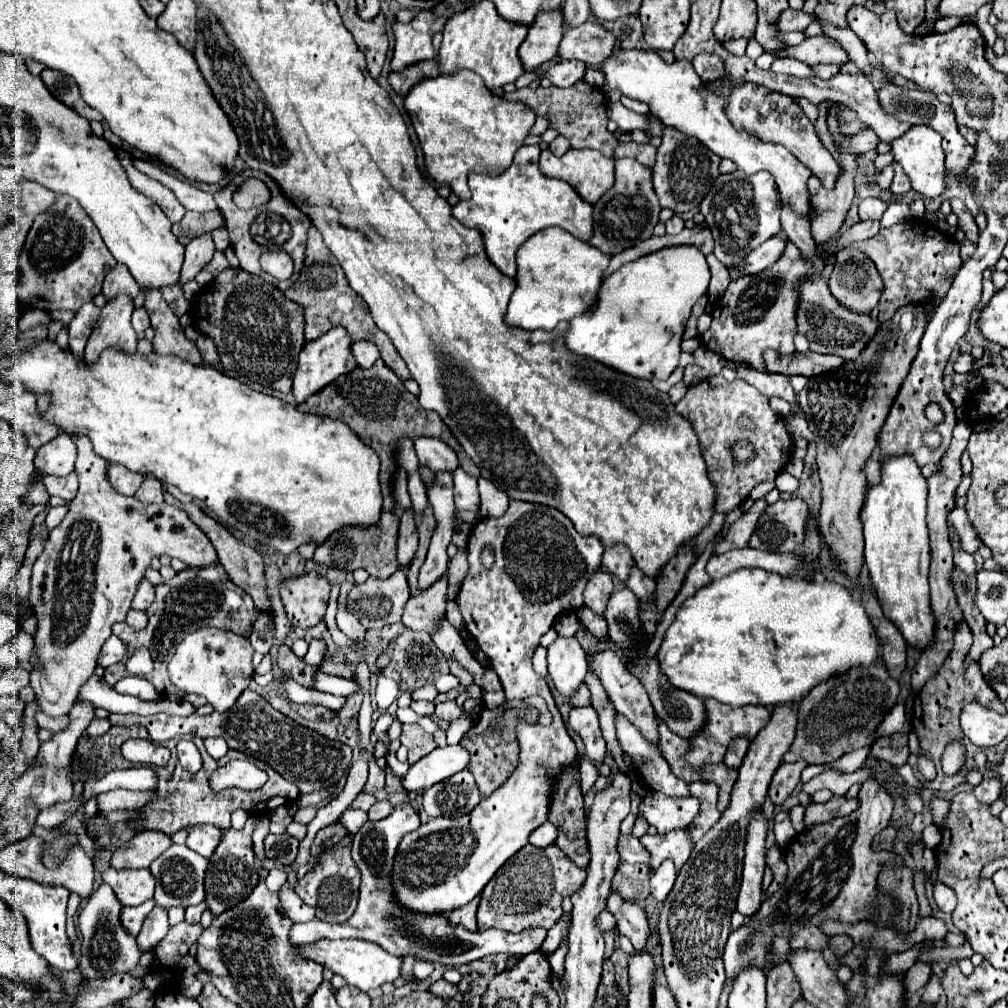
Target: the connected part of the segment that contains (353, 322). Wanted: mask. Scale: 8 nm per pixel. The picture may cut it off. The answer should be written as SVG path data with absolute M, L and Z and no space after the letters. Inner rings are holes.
M311 227L309 229L309 235L307 235L307 249L305 249L305 269L301 271L301 277L297 279L297 283L285 291L285 295L299 303L303 309L305 309L305 339L307 341L313 341L313 339L319 339L321 335L325 335L329 329L341 325L349 331L349 337L351 341L371 341L377 345L377 349L381 351L381 359L383 363L395 371L397 377L401 377L403 381L411 379L413 375L409 375L409 369L405 365L405 361L397 355L395 347L391 345L389 337L373 323L373 317L367 309L367 303L349 287L347 279L345 279L345 273L341 269L341 265L337 263L337 259L333 257L333 253L325 247L323 239L321 239L321 233Z

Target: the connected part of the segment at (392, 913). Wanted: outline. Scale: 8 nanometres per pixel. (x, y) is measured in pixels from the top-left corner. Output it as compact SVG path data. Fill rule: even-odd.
M399 803L395 805L393 813L381 821L367 821L359 833L353 837L353 861L357 863L361 871L361 895L359 905L353 917L345 923L325 923L319 919L313 919L305 925L295 925L289 931L291 943L315 943L319 939L367 939L377 945L381 945L387 953L395 957L405 957L409 953L421 953L411 955L415 959L423 961L435 961L441 965L461 965L471 963L477 959L483 959L487 955L495 953L509 953L509 955L527 955L537 951L545 937L547 929L543 927L529 927L521 933L505 933L499 929L487 929L483 933L469 933L463 927L451 927L443 915L417 915L411 911L401 909L393 901L393 887L391 887L391 869L393 869L393 857L399 845L399 839L413 829L421 825L419 815L411 803Z

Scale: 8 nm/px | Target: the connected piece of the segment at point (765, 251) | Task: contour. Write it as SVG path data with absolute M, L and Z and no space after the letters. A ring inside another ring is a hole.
M779 231L773 239L769 239L769 241L765 241L761 247L757 247L757 249L753 249L749 255L747 255L747 259L743 261L743 265L737 265L737 267L729 267L729 277L731 277L731 281L735 281L735 279L739 279L739 277L743 277L743 275L755 275L755 273L759 273L759 271L763 271L765 267L769 267L769 265L773 265L779 257L781 257L781 253L783 253L783 249L785 249L785 231Z

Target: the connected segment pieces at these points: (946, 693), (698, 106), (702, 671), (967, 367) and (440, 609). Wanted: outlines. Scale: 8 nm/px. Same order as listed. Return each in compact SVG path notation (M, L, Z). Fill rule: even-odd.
M959 623L959 625L957 625L957 631L955 631L955 647L953 647L953 651L949 653L949 657L945 659L945 663L943 663L943 667L937 671L937 675L935 675L933 679L929 679L929 681L923 685L923 689L917 693L915 703L913 703L913 711L915 711L915 713L913 713L913 731L917 733L921 751L929 751L929 753L931 753L931 759L933 759L933 763L935 763L935 767L937 767L937 777L935 777L933 781L925 781L925 779L919 775L919 771L917 771L917 755L909 755L909 761L907 761L907 763L909 763L911 767L915 767L915 773L917 773L919 781L921 781L927 789L931 789L931 791L947 793L947 791L951 791L953 787L965 783L969 771L977 771L977 769L979 769L979 767L975 765L975 761L973 761L973 755L975 755L977 751L983 751L983 749L977 747L977 745L973 745L973 743L963 735L963 729L961 729L961 725L959 725L959 715L961 715L963 705L967 705L969 701L979 701L981 705L991 707L991 709L995 709L995 711L1005 711L1003 701L997 699L997 693L991 691L991 685L985 681L985 677L983 677L981 671L979 671L979 665L977 665L977 663L971 663L969 667L965 665L965 659L967 659L969 649L971 649L971 643L973 643L971 629L967 627L967 623ZM953 739L961 739L961 743L965 743L965 747L967 747L967 763L965 763L965 771L959 771L957 775L949 777L949 775L945 775L945 773L941 771L941 755L943 755L945 745L947 745L949 741L953 741Z
M615 49L609 59L601 63L601 71L605 73L605 93L611 89L619 89L621 95L631 97L635 101L647 103L649 111L655 119L659 119L665 127L673 127L683 135L693 135L699 143L703 143L709 151L719 155L721 159L731 159L739 170L752 175L760 170L769 171L775 177L779 187L781 201L787 203L793 213L811 219L813 211L809 205L809 193L805 181L811 177L809 169L799 163L793 153L785 147L769 141L761 141L759 137L739 131L729 121L725 107L727 99L707 89L707 85L695 73L691 61L673 61L667 65L655 51L651 49Z
M741 569L725 579L713 579L683 601L663 635L657 659L673 687L701 699L711 697L731 707L745 707L801 701L817 683L845 673L851 667L875 663L879 647L879 637L875 635L865 607L855 601L845 587L833 581L793 581L763 569Z
M961 353L953 361L953 371L971 371L971 367L973 367L973 357L969 353Z
M447 575L439 579L435 587L429 587L423 595L411 597L405 603L403 625L407 629L425 631L433 635L445 615L445 593L447 593Z

